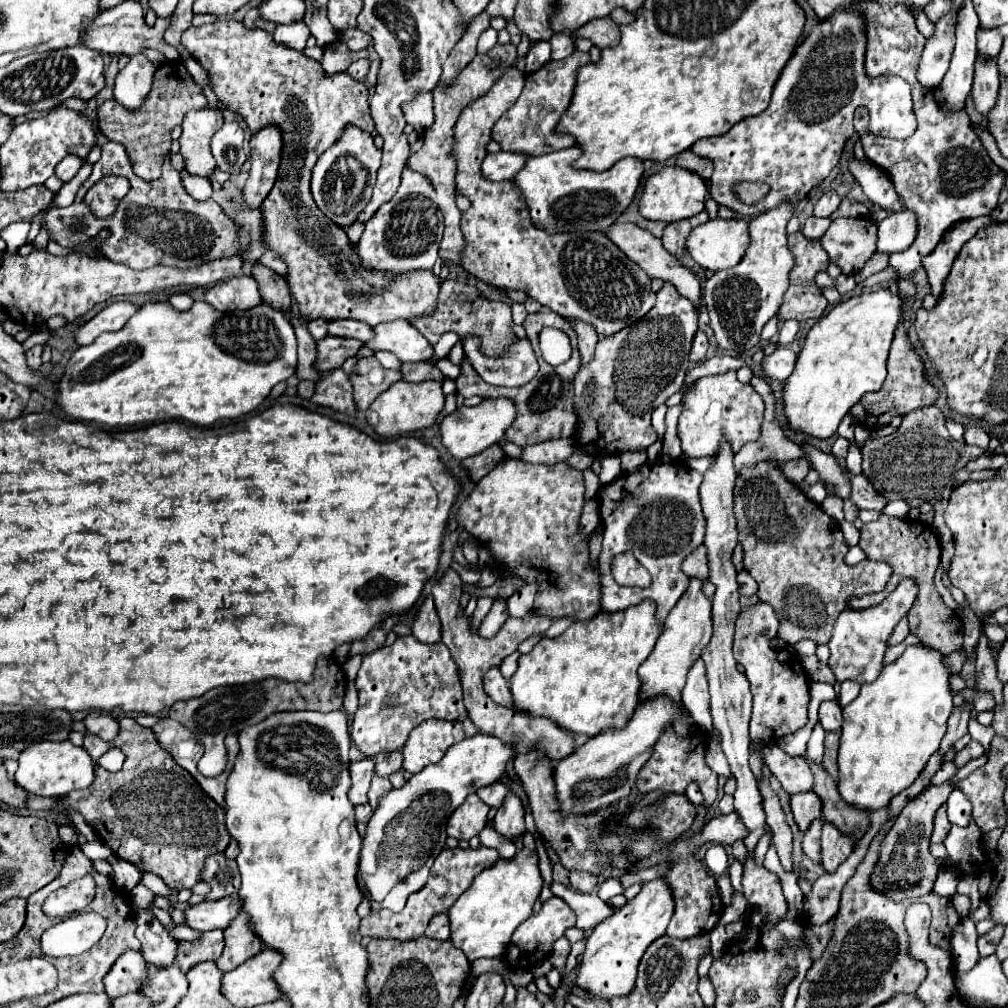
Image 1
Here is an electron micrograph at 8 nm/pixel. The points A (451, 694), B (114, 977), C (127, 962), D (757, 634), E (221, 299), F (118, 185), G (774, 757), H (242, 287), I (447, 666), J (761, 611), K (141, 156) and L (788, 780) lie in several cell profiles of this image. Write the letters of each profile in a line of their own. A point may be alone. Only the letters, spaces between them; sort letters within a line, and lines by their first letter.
A I
B C
D J
E H
F
G L
K

